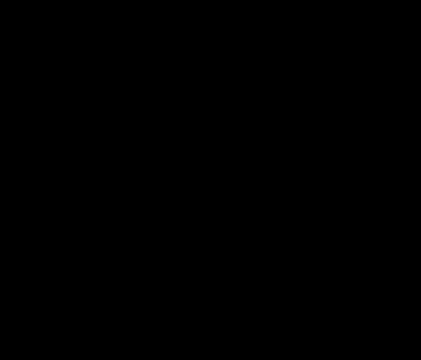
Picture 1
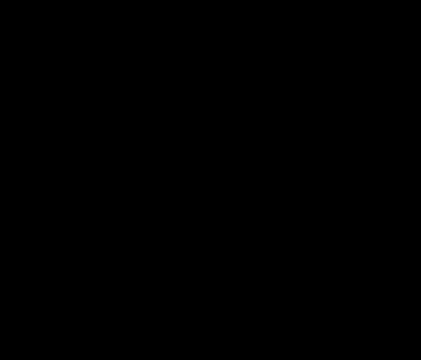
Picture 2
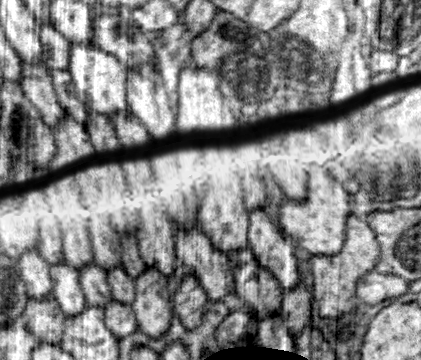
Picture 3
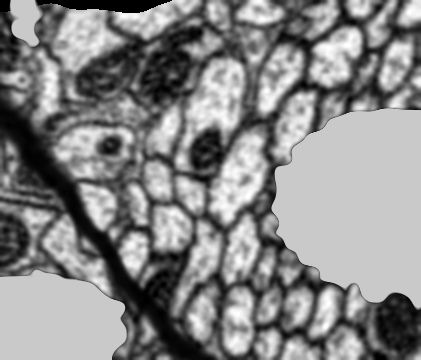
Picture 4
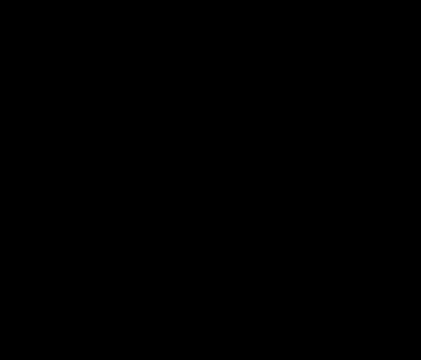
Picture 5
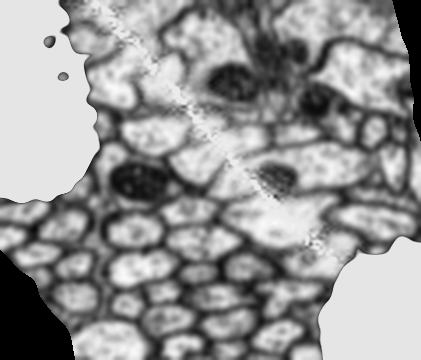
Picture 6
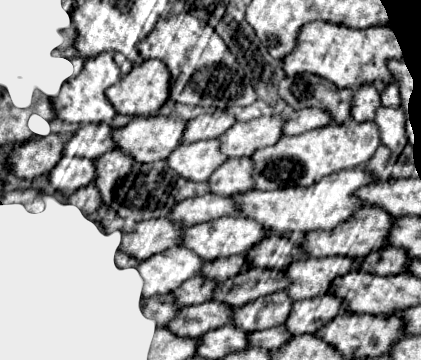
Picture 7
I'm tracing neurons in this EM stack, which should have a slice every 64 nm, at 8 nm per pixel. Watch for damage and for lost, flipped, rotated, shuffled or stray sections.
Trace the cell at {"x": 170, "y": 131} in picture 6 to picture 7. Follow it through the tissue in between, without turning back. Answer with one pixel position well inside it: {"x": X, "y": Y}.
{"x": 148, "y": 139}

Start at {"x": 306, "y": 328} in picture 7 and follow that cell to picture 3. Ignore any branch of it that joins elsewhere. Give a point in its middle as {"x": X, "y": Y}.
{"x": 61, "y": 189}

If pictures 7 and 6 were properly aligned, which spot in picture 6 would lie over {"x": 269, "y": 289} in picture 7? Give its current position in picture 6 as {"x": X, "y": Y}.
{"x": 254, "y": 303}

